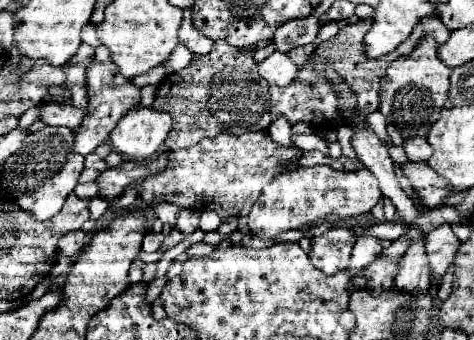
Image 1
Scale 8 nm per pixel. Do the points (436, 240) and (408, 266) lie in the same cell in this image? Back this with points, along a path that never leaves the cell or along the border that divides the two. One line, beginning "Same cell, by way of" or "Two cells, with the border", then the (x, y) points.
Two cells, with the border (425, 234), (424, 242), (427, 252), (427, 263), (430, 267), (431, 273)

